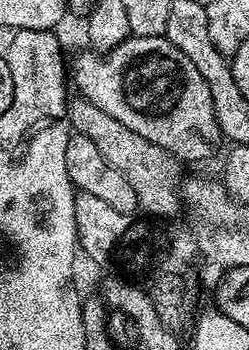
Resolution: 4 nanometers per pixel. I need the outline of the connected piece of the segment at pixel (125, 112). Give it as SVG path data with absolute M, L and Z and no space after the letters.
M130 36L111 50L92 53L81 54L71 62L71 82L81 89L78 90L80 97L115 117L132 132L143 136L144 140L165 149L182 163L201 162L216 152L217 142L220 143L222 137L215 120L215 108L211 104L211 88L207 88L199 68L195 68L195 64L191 64L191 60L187 60L187 56L183 56L183 52L179 52L169 38Z

